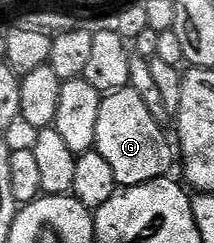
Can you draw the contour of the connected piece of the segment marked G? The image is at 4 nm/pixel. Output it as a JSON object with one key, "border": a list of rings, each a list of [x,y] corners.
{"border":[[[134,89],[114,90],[105,95],[100,104],[100,117],[96,120],[95,147],[98,154],[108,160],[108,168],[112,168],[112,176],[116,176],[122,188],[167,177],[174,162],[176,166],[176,150],[171,135],[169,138],[162,131],[145,96]]]}

